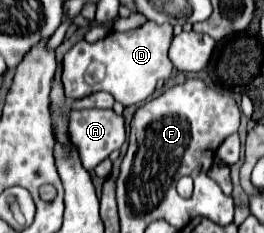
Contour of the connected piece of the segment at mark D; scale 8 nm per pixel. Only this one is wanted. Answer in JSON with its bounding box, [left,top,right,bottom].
[62,21,174,107]

